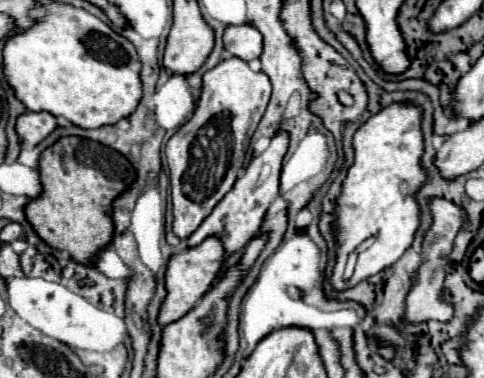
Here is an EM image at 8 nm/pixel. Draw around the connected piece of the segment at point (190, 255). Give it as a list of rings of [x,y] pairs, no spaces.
[[[208,237],[198,247],[186,247],[180,253],[174,253],[166,267],[166,277],[164,277],[166,299],[158,313],[158,325],[164,327],[164,325],[184,317],[196,305],[196,301],[200,301],[204,297],[204,293],[210,289],[210,285],[214,283],[214,279],[220,273],[220,267],[224,265],[224,259],[226,259],[226,253],[222,249],[220,239],[216,239],[216,237]]]

